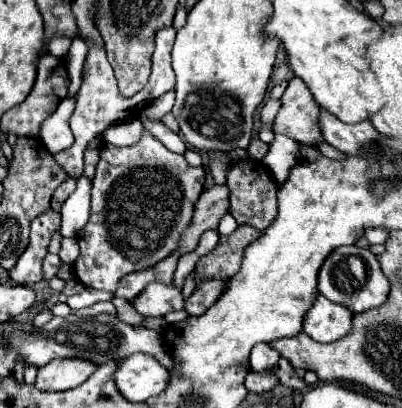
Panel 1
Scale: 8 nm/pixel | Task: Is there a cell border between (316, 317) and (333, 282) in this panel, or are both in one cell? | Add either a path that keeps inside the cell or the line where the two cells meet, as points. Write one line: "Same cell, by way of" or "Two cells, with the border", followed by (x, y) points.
Two cells, with the border (318, 293), (323, 294), (331, 302), (346, 306), (354, 313)

